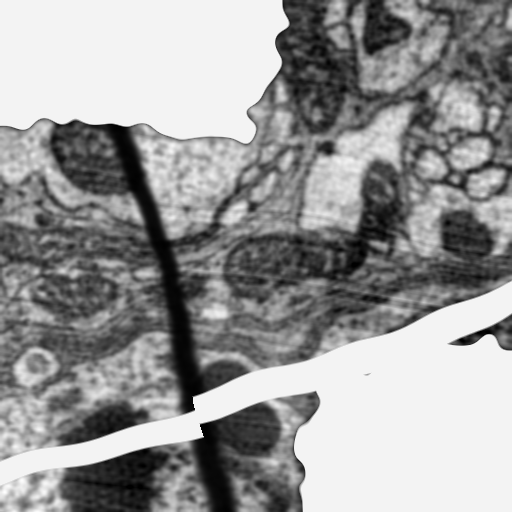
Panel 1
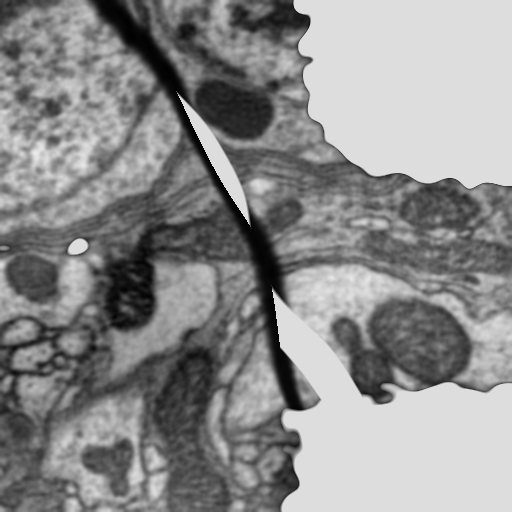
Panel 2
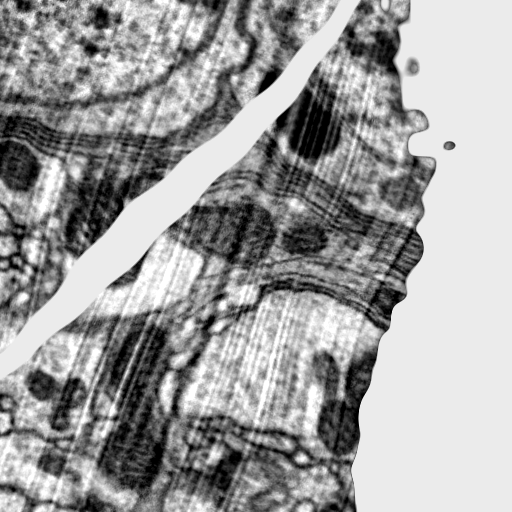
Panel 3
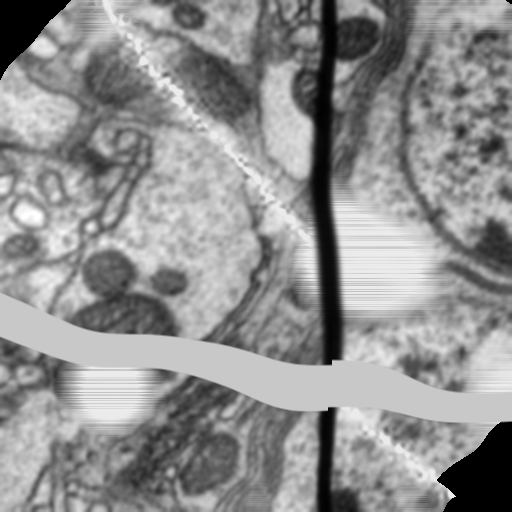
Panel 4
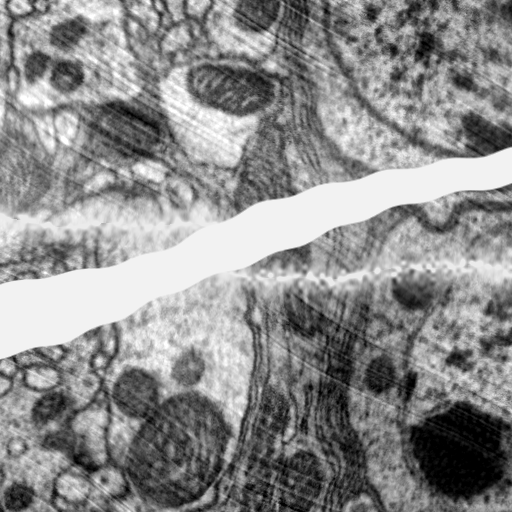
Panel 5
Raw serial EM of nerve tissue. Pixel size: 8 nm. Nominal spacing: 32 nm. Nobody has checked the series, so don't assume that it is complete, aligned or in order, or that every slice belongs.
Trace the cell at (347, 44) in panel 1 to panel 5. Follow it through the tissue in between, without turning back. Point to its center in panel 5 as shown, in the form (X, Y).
(66, 123)

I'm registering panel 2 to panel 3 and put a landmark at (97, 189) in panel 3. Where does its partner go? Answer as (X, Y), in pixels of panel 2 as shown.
(120, 261)

